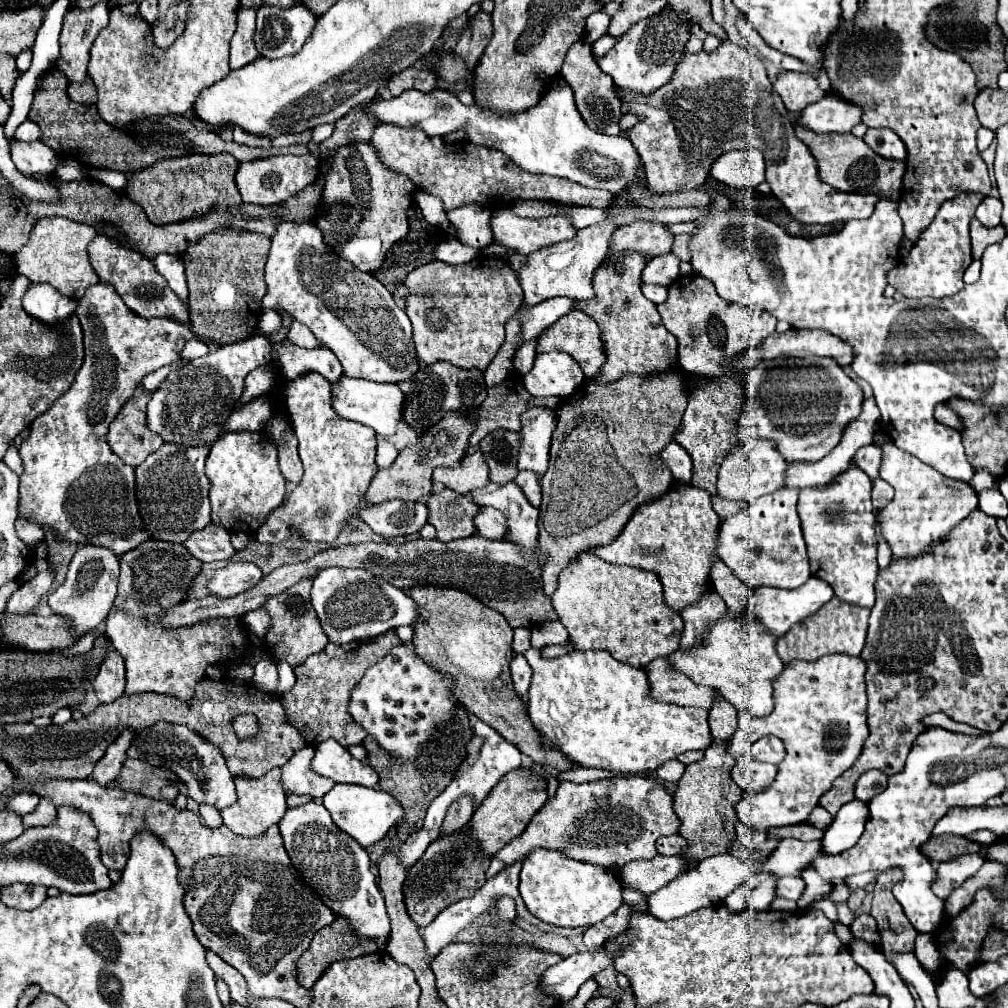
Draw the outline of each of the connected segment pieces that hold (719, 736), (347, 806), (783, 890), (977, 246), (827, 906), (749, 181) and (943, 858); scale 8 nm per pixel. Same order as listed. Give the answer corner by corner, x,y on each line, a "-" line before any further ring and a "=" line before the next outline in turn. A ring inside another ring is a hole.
724,698
716,700
710,710
710,734
712,742
730,742
736,732
736,710
=
336,784
324,798
326,810
332,814
332,820
336,826
344,832
348,832
354,840
358,840
364,848
372,846
374,842
382,840
386,832
398,824
404,816
402,806
386,792
366,788
366,786
356,786
356,784
=
780,878
778,880
778,898
788,898
788,900
798,900
804,892
804,882
800,878
=
974,216
970,222
970,237
972,245
972,257
980,260
986,246
1001,242
1007,235
1005,228
1000,225
995,228
986,228
=
820,900
818,904
813,904
810,908
807,908
806,910
803,910
802,912
810,912
813,909
822,910
830,920
838,920
838,916
836,916
836,904
832,902
832,900
=
756,148
726,152
712,164
710,170
710,174
718,182
730,188
746,188
746,190
758,188
758,184
766,180
764,172
766,172
764,154
=
942,834
942,836
930,838
922,846
922,852
934,862
948,862
948,860
964,856
966,852
980,852
980,848
982,848
980,844
974,844
974,842
966,840
966,838
-
966,842
968,842
968,850
966,850

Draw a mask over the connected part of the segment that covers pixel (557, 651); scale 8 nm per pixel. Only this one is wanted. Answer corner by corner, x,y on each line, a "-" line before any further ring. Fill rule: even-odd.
568,641
566,644
545,647
541,650
541,654
545,658
555,658
563,656
564,654
567,654
573,650
574,646
572,646
572,642

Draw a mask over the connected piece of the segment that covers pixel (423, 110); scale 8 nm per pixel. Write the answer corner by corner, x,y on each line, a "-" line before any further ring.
558,78
536,106
516,114
494,112
480,108
478,104
464,106
452,92
446,90
434,90
428,94
406,90
398,98
376,98
368,110
386,124
420,128
428,136
446,136
450,132
464,130
466,140
504,152
524,172
560,176
588,188
608,190
612,194
620,194
632,186
640,164
636,148
628,138
598,134
586,126
576,110
572,88
564,78

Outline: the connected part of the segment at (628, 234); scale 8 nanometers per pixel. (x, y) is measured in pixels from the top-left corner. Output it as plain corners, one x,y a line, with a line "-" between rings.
638,220
628,226
620,226
610,240
608,258
620,256
626,250
638,250
648,258
666,254
672,250
674,234
666,230
668,224
652,222
652,220

